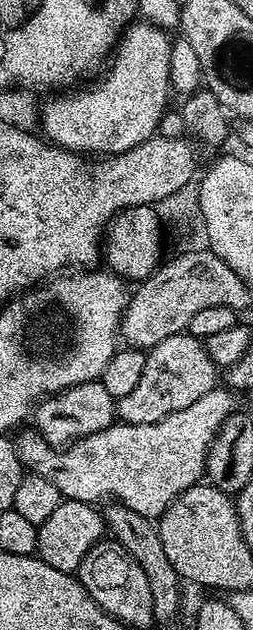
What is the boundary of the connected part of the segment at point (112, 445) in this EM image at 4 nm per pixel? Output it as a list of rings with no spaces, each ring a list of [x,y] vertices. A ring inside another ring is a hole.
[[[216,387],[208,391],[208,395],[196,399],[196,403],[184,407],[184,411],[172,411],[172,415],[164,415],[164,419],[156,423],[115,423],[62,448],[48,444],[37,431],[19,432],[19,437],[16,437],[18,458],[22,461],[23,470],[48,479],[48,483],[52,483],[67,501],[99,503],[98,501],[105,502],[109,499],[132,511],[140,511],[140,515],[157,519],[181,493],[203,480],[206,456],[214,442],[214,436],[220,431],[222,421],[235,412],[233,396],[235,394],[229,388]]]

